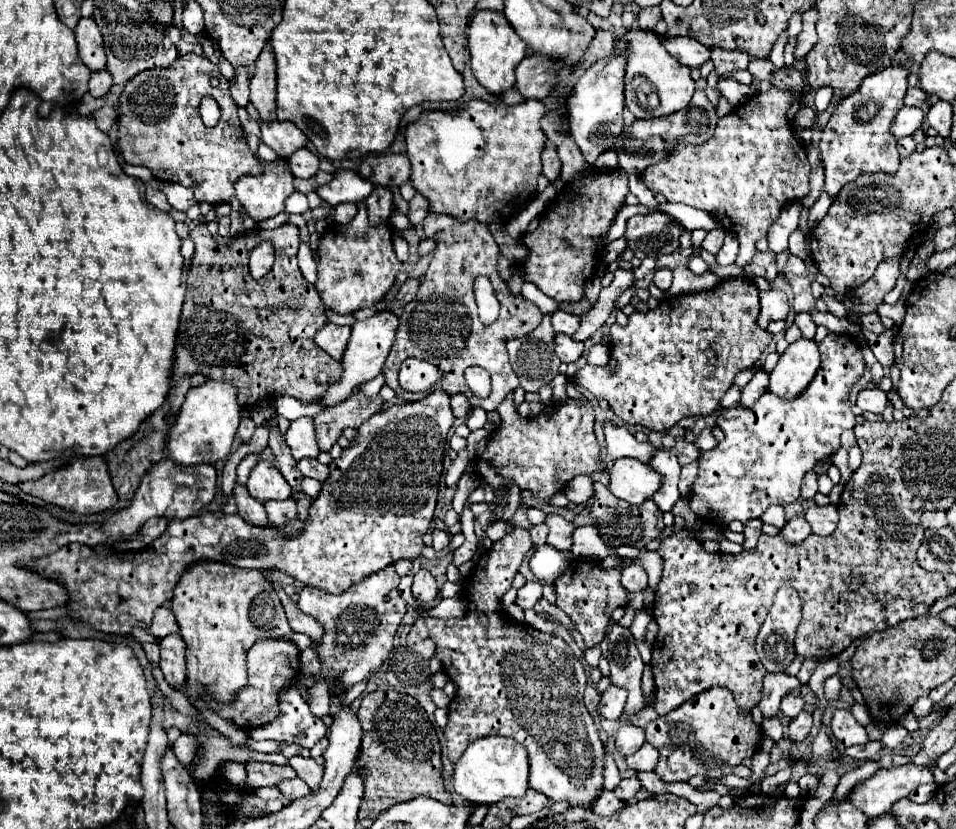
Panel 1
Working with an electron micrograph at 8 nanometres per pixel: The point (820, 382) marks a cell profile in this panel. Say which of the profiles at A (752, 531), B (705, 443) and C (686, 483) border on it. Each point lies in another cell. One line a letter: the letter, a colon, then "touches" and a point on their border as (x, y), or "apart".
A: touches (752, 519)
B: touches (711, 448)
C: touches (694, 479)

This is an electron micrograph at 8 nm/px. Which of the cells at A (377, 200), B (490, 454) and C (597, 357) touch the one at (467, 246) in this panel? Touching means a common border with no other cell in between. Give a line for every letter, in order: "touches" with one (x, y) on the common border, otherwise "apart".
A: apart
B: touches (504, 399)
C: apart

